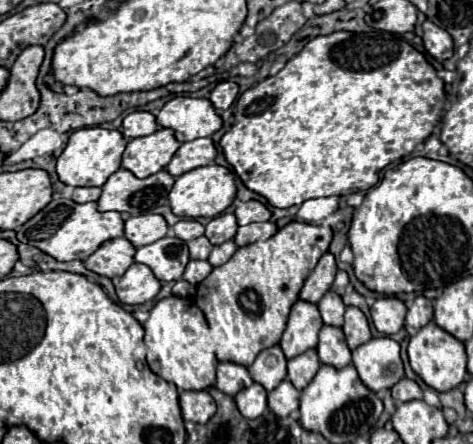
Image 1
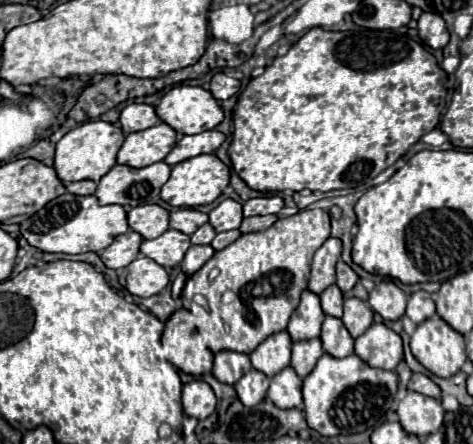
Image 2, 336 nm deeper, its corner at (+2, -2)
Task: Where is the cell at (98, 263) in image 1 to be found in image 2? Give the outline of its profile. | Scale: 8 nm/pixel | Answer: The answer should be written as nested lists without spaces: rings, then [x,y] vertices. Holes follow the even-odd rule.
[[[128,230],[126,234],[120,234],[102,254],[102,262],[108,266],[108,268],[126,268],[140,252],[140,242],[142,242],[142,236],[134,230]]]

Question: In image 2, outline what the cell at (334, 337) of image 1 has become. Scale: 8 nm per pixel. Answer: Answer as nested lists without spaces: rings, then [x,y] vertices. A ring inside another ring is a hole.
[[[326,316],[322,322],[322,334],[320,334],[324,350],[334,358],[346,358],[354,352],[354,338],[344,328],[340,318]]]

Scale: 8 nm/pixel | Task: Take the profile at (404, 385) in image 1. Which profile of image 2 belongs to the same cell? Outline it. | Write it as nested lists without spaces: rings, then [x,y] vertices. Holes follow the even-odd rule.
[[[412,374],[410,382],[408,382],[408,390],[420,392],[420,394],[430,396],[430,398],[436,398],[436,400],[440,400],[440,396],[442,396],[440,386],[434,384],[426,374]]]

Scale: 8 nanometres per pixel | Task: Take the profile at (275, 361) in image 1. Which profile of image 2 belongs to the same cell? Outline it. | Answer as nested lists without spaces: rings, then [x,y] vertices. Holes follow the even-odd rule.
[[[286,330],[276,332],[268,336],[252,354],[252,366],[260,372],[264,372],[268,378],[276,376],[280,370],[284,370],[290,364],[290,346],[292,338]]]

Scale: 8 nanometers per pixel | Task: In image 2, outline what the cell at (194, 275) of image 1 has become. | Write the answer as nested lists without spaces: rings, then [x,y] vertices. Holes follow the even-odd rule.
[[[208,244],[206,246],[190,246],[186,256],[184,256],[184,260],[182,260],[182,264],[180,264],[182,272],[186,276],[198,272],[212,258],[212,254],[214,254],[214,248],[208,246]]]

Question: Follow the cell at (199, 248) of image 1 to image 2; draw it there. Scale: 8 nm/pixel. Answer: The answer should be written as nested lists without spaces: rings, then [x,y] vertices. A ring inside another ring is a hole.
[[[206,222],[204,226],[200,226],[200,228],[192,234],[192,244],[210,244],[214,236],[216,236],[214,228],[210,226],[210,222]]]

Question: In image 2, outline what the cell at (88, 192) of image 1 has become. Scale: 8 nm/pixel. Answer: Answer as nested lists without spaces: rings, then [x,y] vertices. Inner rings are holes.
[[[80,180],[80,182],[70,182],[66,184],[68,192],[78,194],[78,196],[86,196],[86,194],[94,194],[96,192],[96,182],[92,180]]]

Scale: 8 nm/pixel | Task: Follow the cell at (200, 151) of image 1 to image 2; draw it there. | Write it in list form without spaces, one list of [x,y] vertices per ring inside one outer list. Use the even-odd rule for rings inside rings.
[[[208,130],[208,132],[184,136],[184,138],[172,148],[172,152],[164,158],[164,162],[170,164],[170,166],[174,166],[174,164],[184,162],[184,160],[188,160],[188,158],[192,158],[192,156],[216,152],[218,146],[220,146],[224,140],[226,140],[226,136],[224,136],[220,130]]]

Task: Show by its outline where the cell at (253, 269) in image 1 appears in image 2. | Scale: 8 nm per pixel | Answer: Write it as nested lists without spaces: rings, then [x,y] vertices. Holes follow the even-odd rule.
[[[306,208],[306,210],[300,210],[294,216],[278,218],[268,230],[242,234],[236,242],[232,242],[224,250],[214,252],[214,256],[196,274],[188,276],[188,280],[182,288],[182,294],[180,294],[182,306],[186,310],[190,310],[192,316],[196,318],[196,328],[204,336],[208,348],[212,352],[234,350],[234,352],[250,354],[270,334],[286,330],[286,324],[288,324],[294,308],[300,302],[300,294],[308,286],[312,256],[328,238],[330,238],[330,216],[328,216],[328,212],[324,212],[320,208]],[[212,268],[218,270],[218,276],[210,282],[210,270]],[[226,290],[234,290],[234,294],[236,294],[234,302],[230,302],[230,304],[222,304],[222,300],[220,300],[220,296]],[[196,294],[204,296],[204,306],[200,306],[192,300],[192,296],[196,296]]]

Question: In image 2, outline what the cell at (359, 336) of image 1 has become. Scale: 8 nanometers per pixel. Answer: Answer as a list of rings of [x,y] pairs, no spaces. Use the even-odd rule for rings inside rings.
[[[346,298],[344,300],[342,322],[354,338],[358,338],[360,334],[364,334],[370,328],[372,316],[374,316],[374,312],[368,302],[364,302],[360,298]]]

